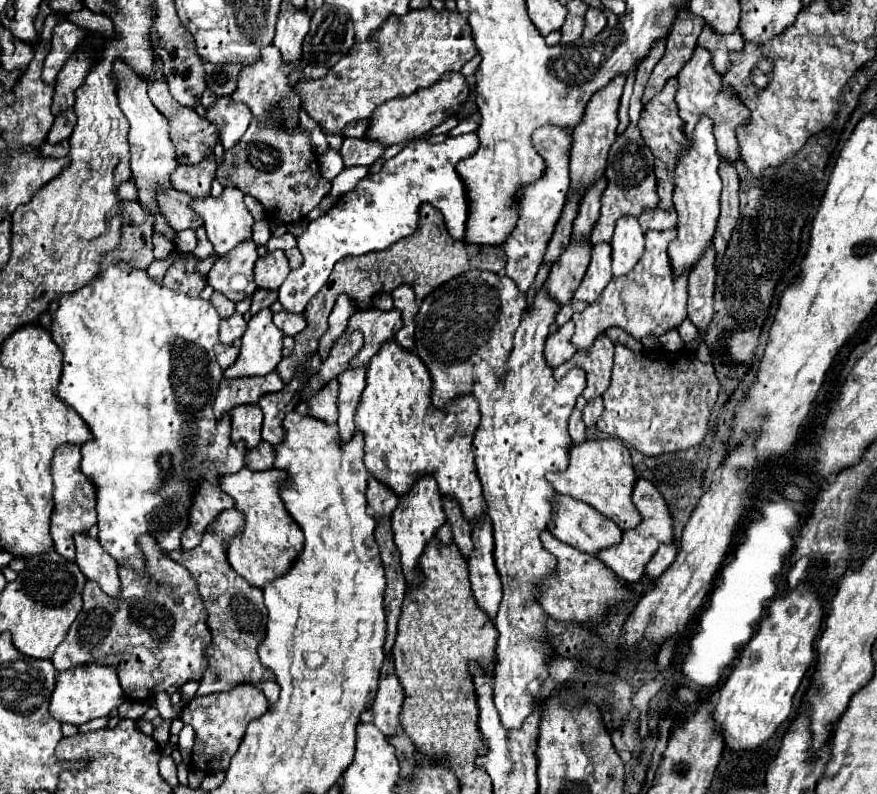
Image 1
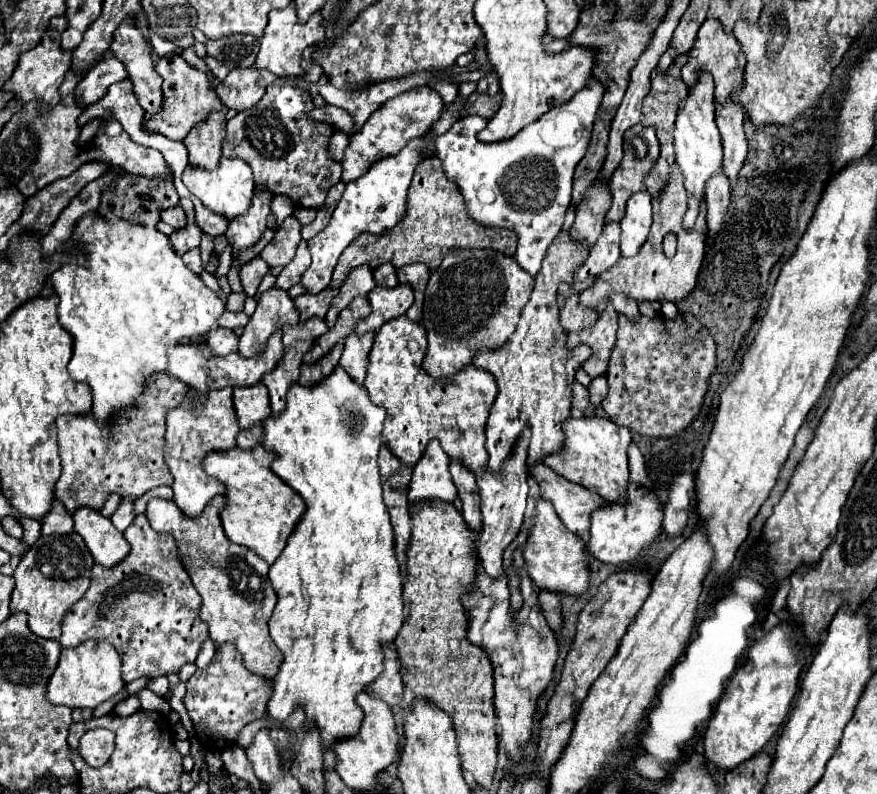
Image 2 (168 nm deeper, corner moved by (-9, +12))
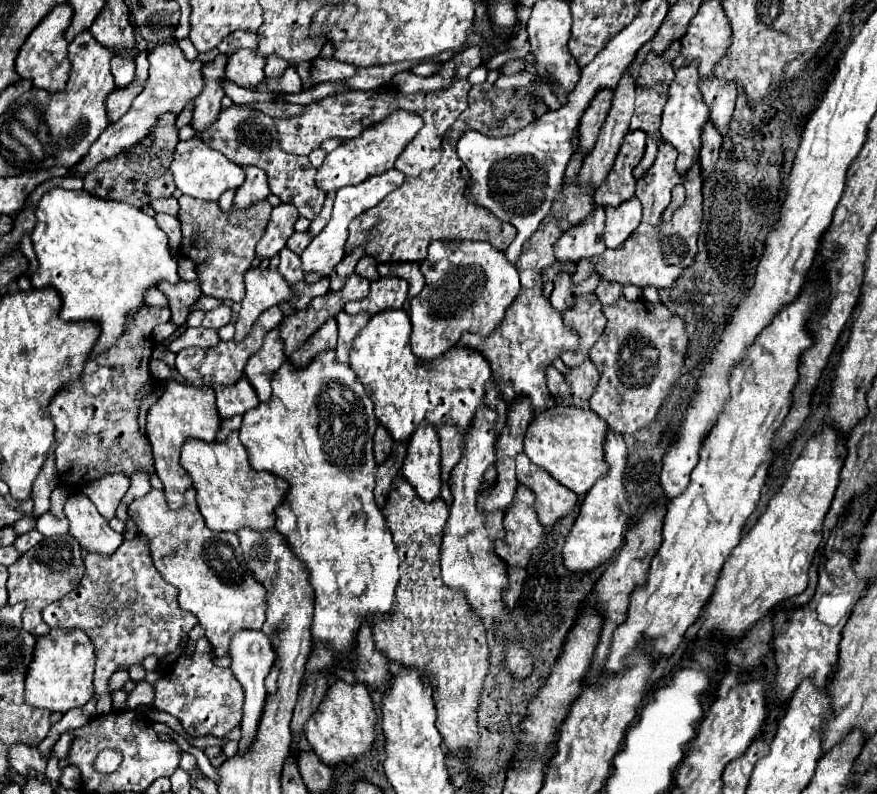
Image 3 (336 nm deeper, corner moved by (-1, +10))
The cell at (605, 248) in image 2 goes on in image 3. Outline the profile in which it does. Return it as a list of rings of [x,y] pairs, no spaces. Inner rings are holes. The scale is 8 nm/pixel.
[[[595,206],[591,216],[579,222],[575,228],[569,228],[555,244],[555,256],[563,264],[575,264],[585,256],[599,256],[605,250],[603,244],[603,224],[605,210]]]

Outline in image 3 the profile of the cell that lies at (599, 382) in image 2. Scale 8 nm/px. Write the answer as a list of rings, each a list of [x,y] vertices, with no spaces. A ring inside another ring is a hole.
[[[587,358],[581,366],[577,368],[567,368],[565,372],[565,380],[571,386],[571,394],[581,398],[581,400],[589,400],[591,394],[597,388],[599,382],[599,372],[595,368],[595,364]]]

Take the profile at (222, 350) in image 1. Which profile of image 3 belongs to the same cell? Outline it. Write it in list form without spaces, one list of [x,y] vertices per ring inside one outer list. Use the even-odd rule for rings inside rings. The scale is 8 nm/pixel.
[[[197,326],[197,328],[187,328],[179,338],[175,338],[167,348],[169,352],[177,354],[179,350],[187,348],[187,346],[201,346],[201,348],[207,348],[207,346],[215,346],[219,342],[219,336],[217,336],[217,330],[209,330],[209,328],[203,328],[203,326]]]

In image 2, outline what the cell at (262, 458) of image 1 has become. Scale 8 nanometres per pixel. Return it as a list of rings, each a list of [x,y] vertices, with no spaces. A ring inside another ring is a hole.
[[[251,426],[249,430],[241,430],[237,436],[237,446],[243,450],[251,450],[253,446],[263,442],[263,426]]]

